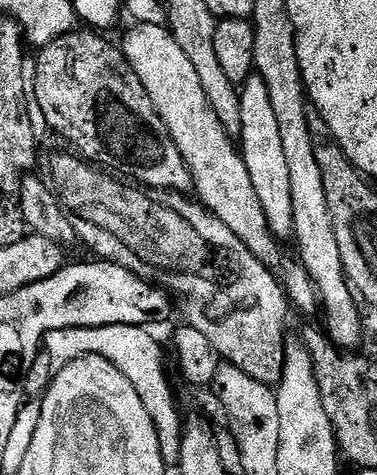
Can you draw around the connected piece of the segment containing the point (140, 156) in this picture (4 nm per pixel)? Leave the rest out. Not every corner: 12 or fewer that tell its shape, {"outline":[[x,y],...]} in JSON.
{"outline":[[118,45],[42,47],[34,105],[88,162],[190,191],[189,168]]}

